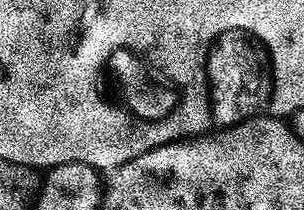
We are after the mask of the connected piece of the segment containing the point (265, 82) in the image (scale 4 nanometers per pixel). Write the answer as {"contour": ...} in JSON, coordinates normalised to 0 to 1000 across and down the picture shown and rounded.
{"contour":[[[734,148],[681,262],[678,348],[697,581],[727,614],[855,552],[885,505],[901,390],[875,238],[796,148]]]}

